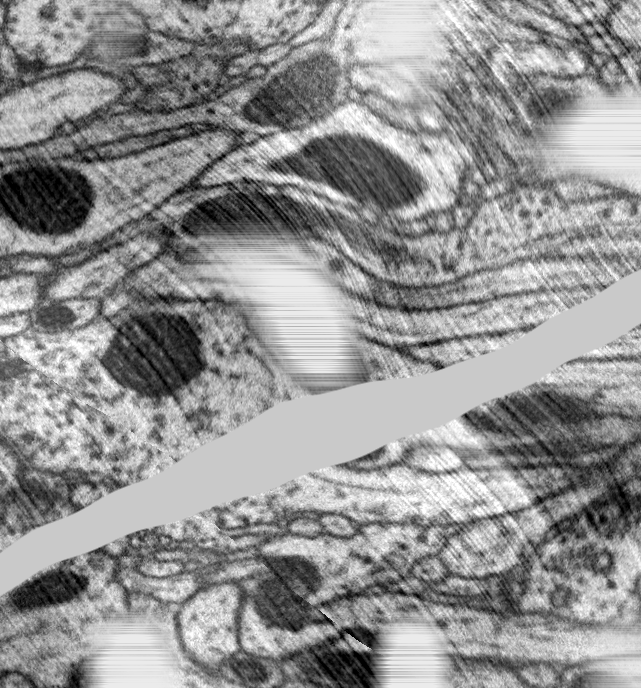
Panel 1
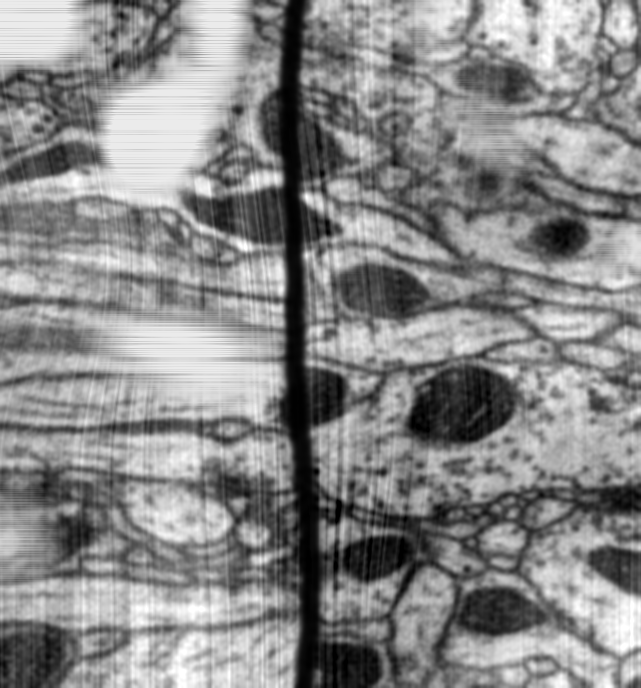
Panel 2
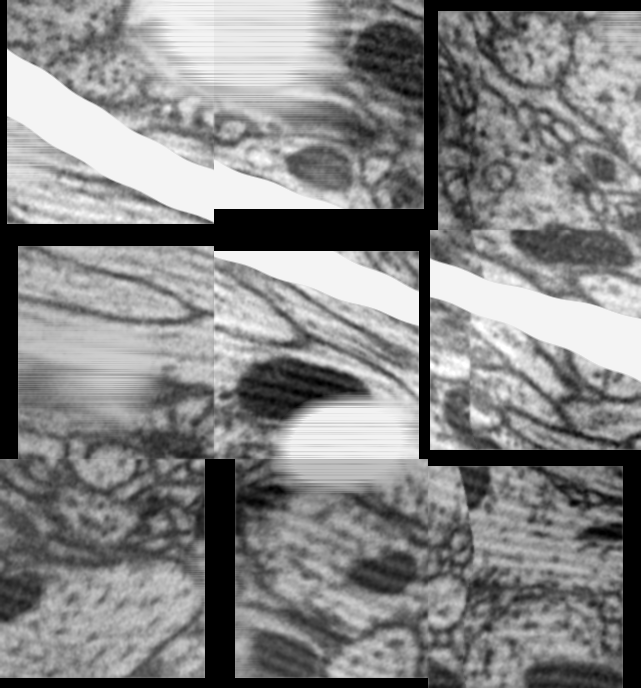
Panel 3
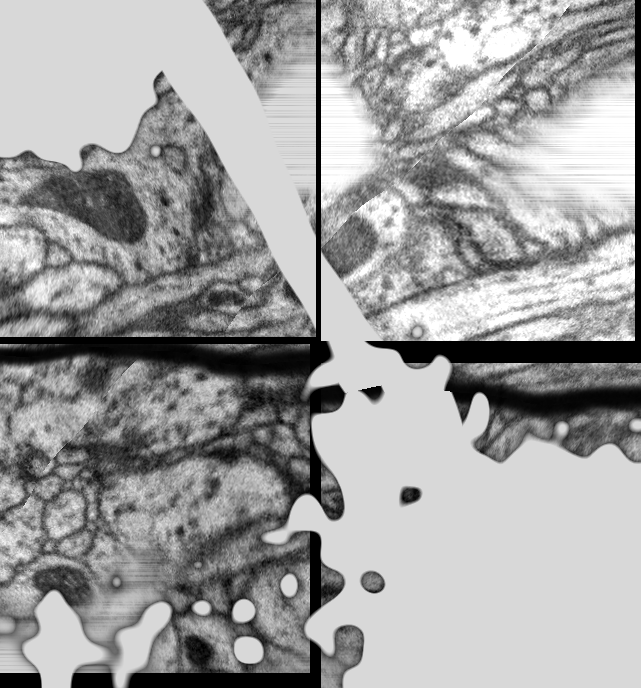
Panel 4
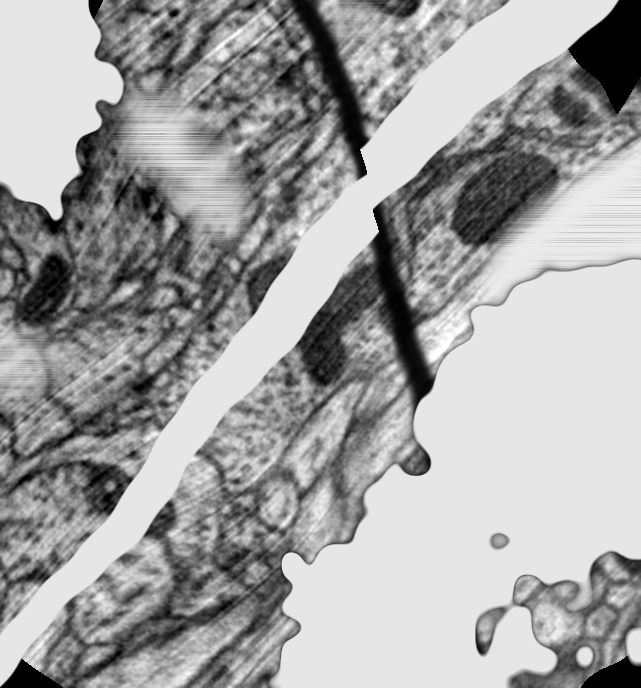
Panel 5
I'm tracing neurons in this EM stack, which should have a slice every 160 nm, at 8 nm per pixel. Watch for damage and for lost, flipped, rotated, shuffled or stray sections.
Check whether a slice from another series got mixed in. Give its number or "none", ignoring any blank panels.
none

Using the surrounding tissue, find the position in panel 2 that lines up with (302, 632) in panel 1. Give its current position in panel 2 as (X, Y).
(335, 595)

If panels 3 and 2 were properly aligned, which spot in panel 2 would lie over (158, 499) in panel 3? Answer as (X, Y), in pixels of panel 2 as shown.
(273, 547)

